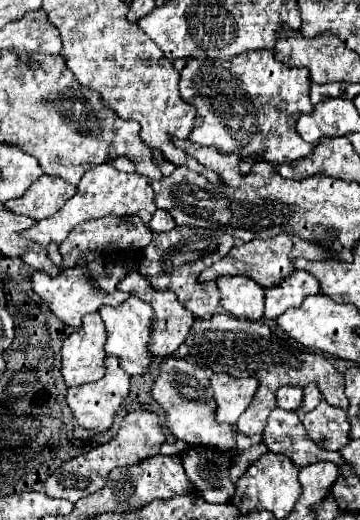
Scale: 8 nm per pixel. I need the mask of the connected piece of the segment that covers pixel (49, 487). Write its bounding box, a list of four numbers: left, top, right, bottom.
[45,412,165,502]

